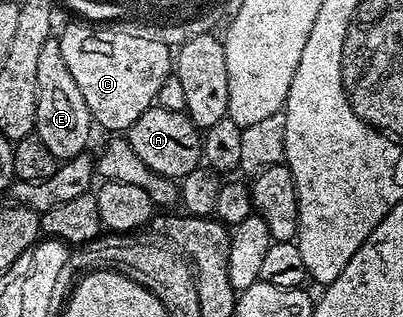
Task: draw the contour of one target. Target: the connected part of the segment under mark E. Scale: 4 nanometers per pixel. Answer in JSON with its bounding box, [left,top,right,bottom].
[34,38,93,162]

